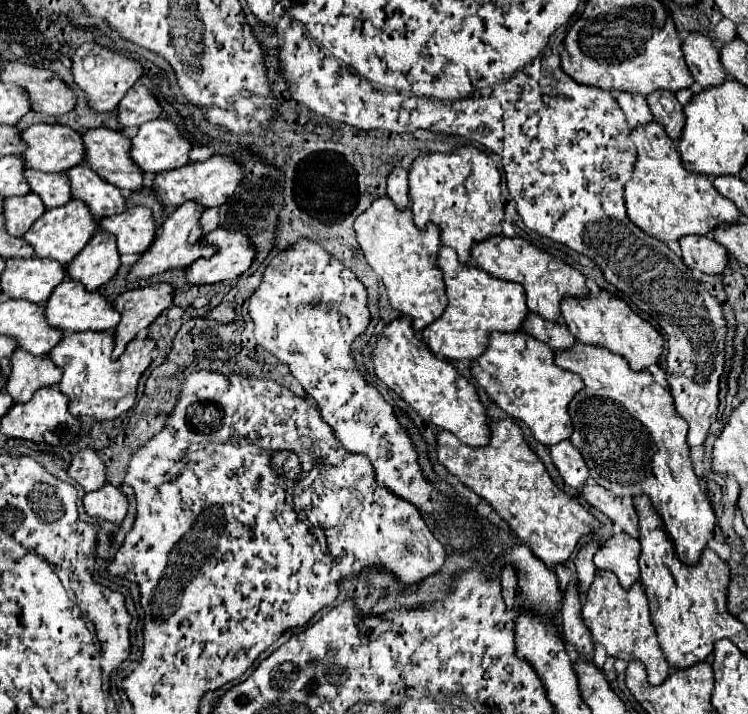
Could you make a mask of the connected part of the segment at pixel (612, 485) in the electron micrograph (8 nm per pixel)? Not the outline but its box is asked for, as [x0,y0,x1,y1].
[554,343,716,565]

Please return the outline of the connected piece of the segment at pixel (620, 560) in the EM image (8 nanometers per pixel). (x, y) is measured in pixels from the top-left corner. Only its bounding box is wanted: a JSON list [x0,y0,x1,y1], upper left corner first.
[594,533,640,589]

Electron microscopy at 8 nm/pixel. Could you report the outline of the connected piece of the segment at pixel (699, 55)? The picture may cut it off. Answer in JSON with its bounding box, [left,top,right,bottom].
[682,33,726,89]

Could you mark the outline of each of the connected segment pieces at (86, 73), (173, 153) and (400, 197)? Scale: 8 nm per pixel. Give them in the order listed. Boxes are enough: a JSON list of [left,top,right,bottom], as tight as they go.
[[72,43,142,113],[132,119,192,173],[388,167,408,209]]

